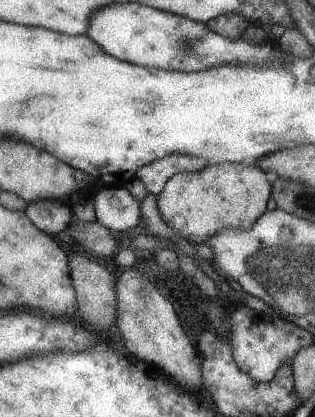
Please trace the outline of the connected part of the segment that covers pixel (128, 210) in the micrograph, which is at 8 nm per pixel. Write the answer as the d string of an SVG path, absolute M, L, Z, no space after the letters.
M108 182L91 201L96 221L109 230L133 228L141 219L139 202L122 184Z

